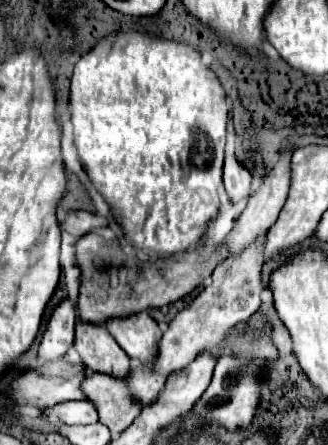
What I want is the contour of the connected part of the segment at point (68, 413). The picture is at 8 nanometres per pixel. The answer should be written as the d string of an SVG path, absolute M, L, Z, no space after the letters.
M81 400L81 402L65 402L57 404L51 410L47 410L47 416L59 418L61 422L69 426L87 426L97 422L97 408L93 408L93 402Z

